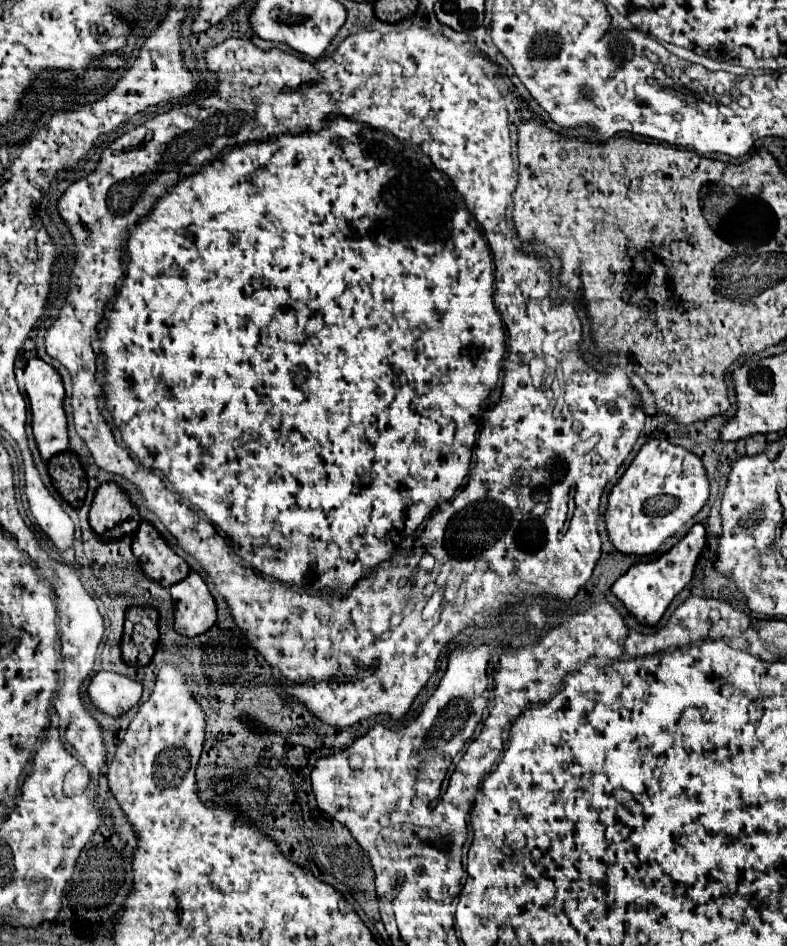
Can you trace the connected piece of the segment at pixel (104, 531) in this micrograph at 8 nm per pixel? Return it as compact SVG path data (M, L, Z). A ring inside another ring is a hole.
M106 482L96 490L90 508L90 526L100 538L114 540L130 536L136 532L138 524L138 508L130 502L130 496L116 482Z

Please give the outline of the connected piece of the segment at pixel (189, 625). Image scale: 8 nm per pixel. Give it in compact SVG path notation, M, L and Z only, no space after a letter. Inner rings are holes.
M190 572L184 580L170 586L170 594L176 604L176 632L198 636L216 622L216 602L198 572Z

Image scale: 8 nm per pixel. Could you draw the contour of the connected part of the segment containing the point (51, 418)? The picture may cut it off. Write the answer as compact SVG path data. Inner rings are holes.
M32 358L24 370L24 390L30 398L32 430L34 430L34 438L36 438L40 456L44 460L48 460L54 454L68 450L68 446L70 446L68 420L66 420L66 412L64 412L66 392L64 392L64 382L62 382L62 376L58 374L58 370L40 358Z

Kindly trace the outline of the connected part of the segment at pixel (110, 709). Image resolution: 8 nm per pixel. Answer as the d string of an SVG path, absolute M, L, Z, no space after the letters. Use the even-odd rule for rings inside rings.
M102 670L92 678L88 694L104 714L120 716L140 702L142 684L118 672Z

